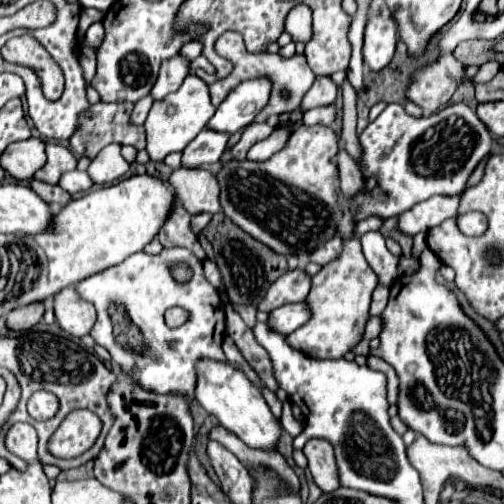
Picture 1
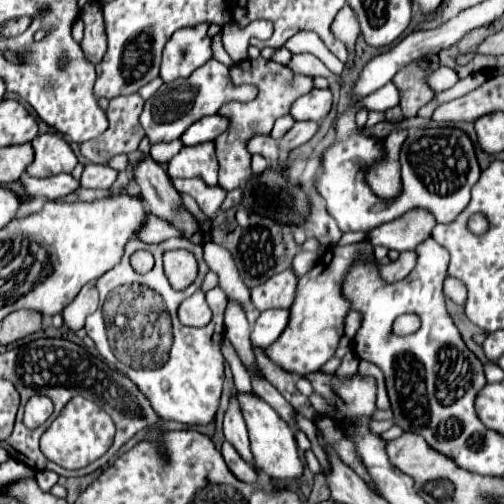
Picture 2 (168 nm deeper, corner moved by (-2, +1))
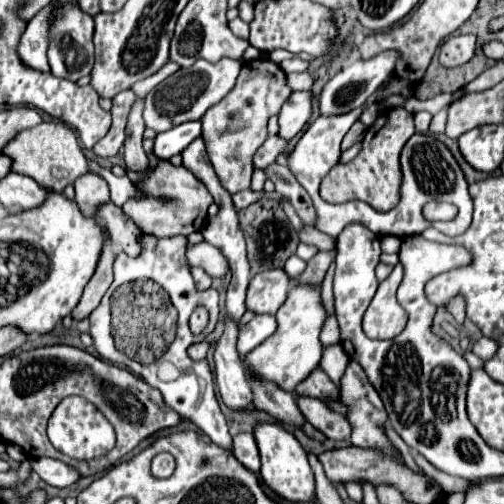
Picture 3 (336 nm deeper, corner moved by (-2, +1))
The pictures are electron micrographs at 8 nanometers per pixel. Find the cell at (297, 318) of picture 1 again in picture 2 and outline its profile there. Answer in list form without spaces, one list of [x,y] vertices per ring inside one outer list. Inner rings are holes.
[[[267,309],[259,315],[259,319],[255,321],[255,327],[251,331],[251,343],[259,345],[259,347],[267,347],[271,345],[287,327],[287,319],[289,319],[289,311],[287,309]]]

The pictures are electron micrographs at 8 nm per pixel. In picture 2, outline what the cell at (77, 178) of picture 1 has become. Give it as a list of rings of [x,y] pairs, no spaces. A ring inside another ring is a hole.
[[[23,173],[23,177],[19,181],[29,197],[45,197],[49,201],[61,199],[79,187],[79,181],[75,181],[67,173],[59,173],[55,177],[45,177],[45,179],[35,179],[35,177],[29,177],[27,173]]]

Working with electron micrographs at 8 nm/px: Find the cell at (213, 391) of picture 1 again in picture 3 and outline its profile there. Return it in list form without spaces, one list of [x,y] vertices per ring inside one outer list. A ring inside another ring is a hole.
[[[257,423],[253,429],[253,435],[255,435],[259,455],[261,455],[263,481],[287,501],[303,503],[303,501],[313,499],[313,495],[315,495],[313,471],[309,467],[307,453],[301,447],[301,443],[281,423]]]

